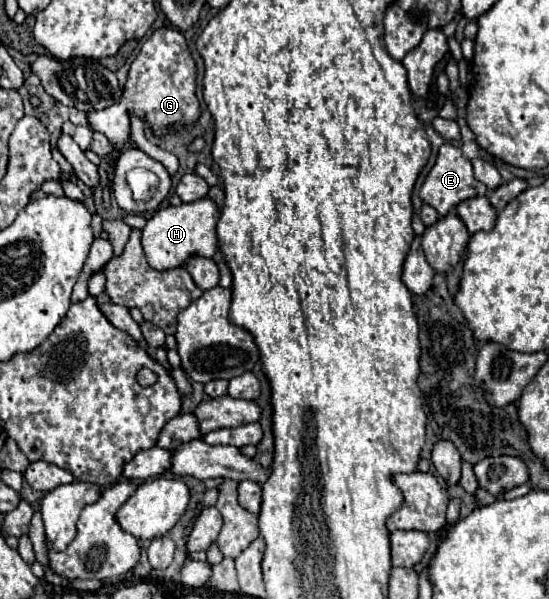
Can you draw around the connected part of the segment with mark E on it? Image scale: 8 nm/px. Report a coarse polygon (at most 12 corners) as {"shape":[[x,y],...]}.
{"shape":[[444,143],[420,187],[442,217],[486,195],[460,147]]}

